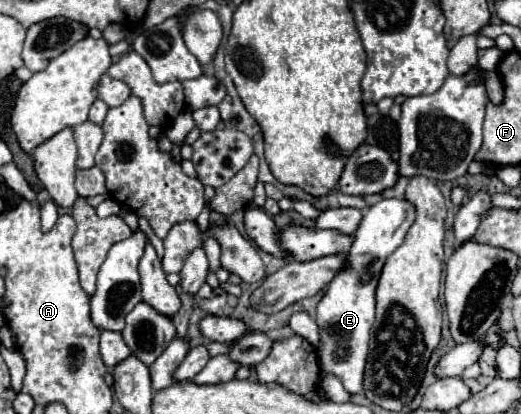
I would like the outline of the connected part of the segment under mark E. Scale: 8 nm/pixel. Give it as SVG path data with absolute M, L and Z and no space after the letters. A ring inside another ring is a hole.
M381 199L367 209L351 249L345 255L345 267L329 281L323 299L317 305L317 327L321 345L317 347L319 367L333 373L349 393L363 393L363 369L369 353L369 337L375 321L375 289L387 257L403 243L405 233L415 221L415 207L405 199Z

